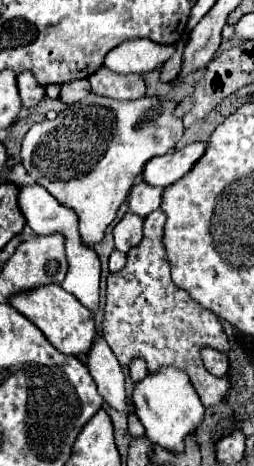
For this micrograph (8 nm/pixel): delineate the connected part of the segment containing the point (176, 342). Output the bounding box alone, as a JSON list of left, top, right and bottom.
[104,209,234,407]

